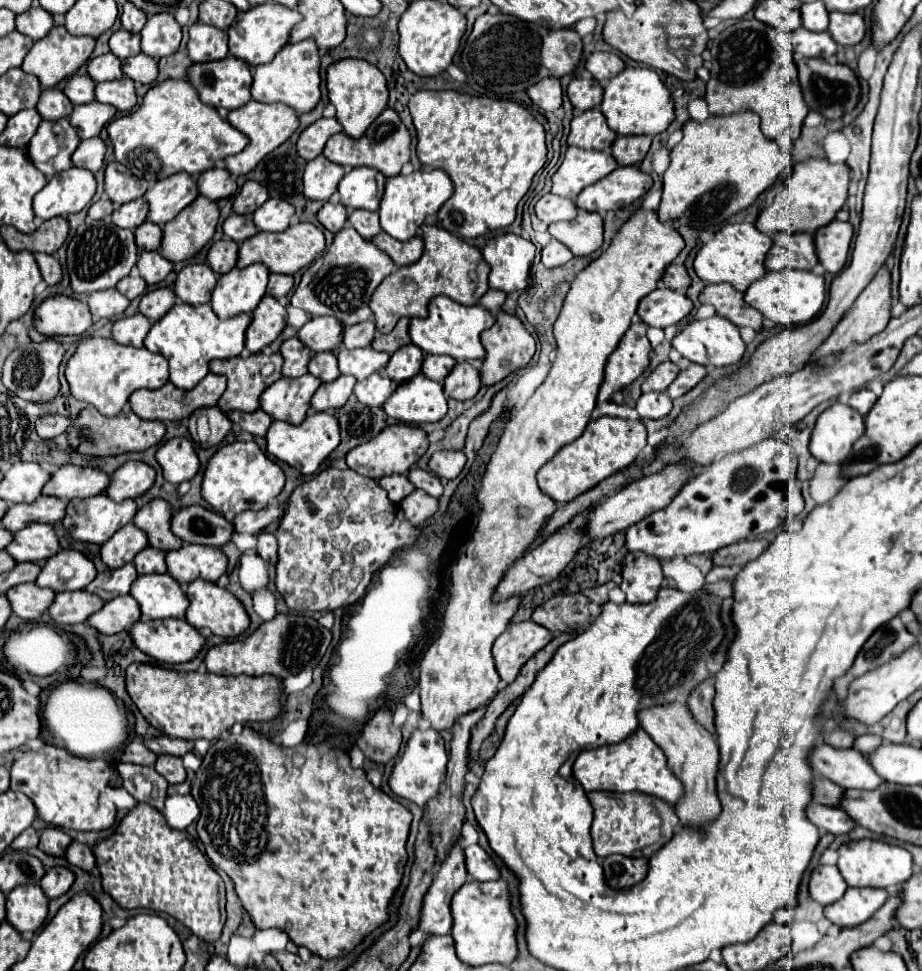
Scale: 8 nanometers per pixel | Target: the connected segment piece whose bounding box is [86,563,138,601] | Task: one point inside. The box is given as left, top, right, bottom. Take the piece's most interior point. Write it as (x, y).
(107, 586)

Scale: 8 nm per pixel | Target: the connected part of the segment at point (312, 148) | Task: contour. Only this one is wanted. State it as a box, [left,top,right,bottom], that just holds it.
[296,117,342,161]

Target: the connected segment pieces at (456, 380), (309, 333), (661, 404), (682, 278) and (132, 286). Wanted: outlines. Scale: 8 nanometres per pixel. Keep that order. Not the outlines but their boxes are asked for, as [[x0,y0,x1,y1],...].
[[444,361,480,401],[298,317,344,353],[636,393,672,419],[662,265,690,293],[116,271,146,299]]

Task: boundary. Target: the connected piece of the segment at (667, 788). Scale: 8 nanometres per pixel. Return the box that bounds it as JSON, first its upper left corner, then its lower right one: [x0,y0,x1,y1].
[572,729,684,805]

